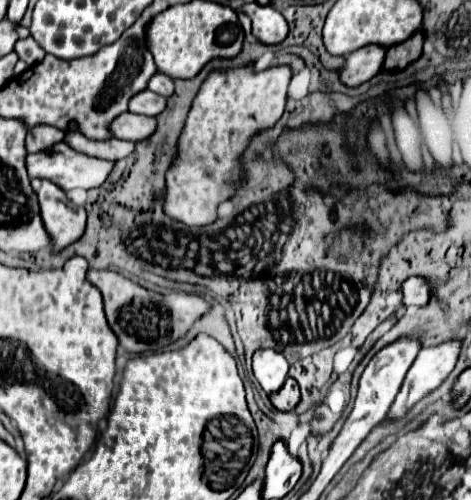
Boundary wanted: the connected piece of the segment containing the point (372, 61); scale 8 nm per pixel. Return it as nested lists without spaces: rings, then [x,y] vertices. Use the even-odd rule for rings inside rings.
[[[373,44],[355,50],[345,58],[345,66],[339,72],[339,80],[349,88],[361,86],[381,70],[383,58],[385,58],[385,50]]]

